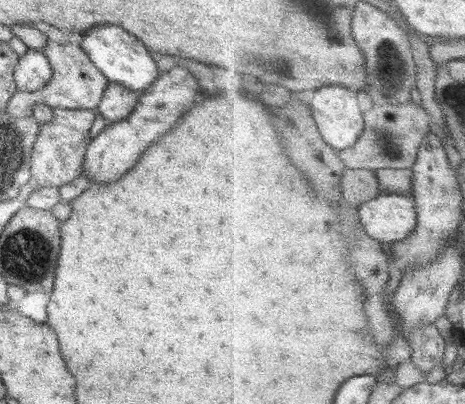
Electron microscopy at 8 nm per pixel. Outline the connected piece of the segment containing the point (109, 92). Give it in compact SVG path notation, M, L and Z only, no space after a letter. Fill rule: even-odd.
M110 83L103 92L96 112L110 122L124 120L136 106L141 93L127 89L124 85Z

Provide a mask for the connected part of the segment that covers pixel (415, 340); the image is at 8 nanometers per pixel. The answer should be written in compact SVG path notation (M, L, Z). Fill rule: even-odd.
M436 325L414 330L409 336L409 343L413 348L412 361L423 372L432 372L445 362L449 345Z

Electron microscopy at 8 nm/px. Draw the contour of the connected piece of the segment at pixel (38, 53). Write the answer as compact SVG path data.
M28 49L14 66L13 79L20 91L36 92L52 78L52 65L42 50Z

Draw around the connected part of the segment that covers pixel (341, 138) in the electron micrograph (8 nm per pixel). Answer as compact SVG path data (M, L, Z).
M324 86L322 90L316 92L316 96L312 94L312 109L324 139L339 151L356 146L360 136L365 133L366 112L360 104L360 94L357 90L346 86Z

